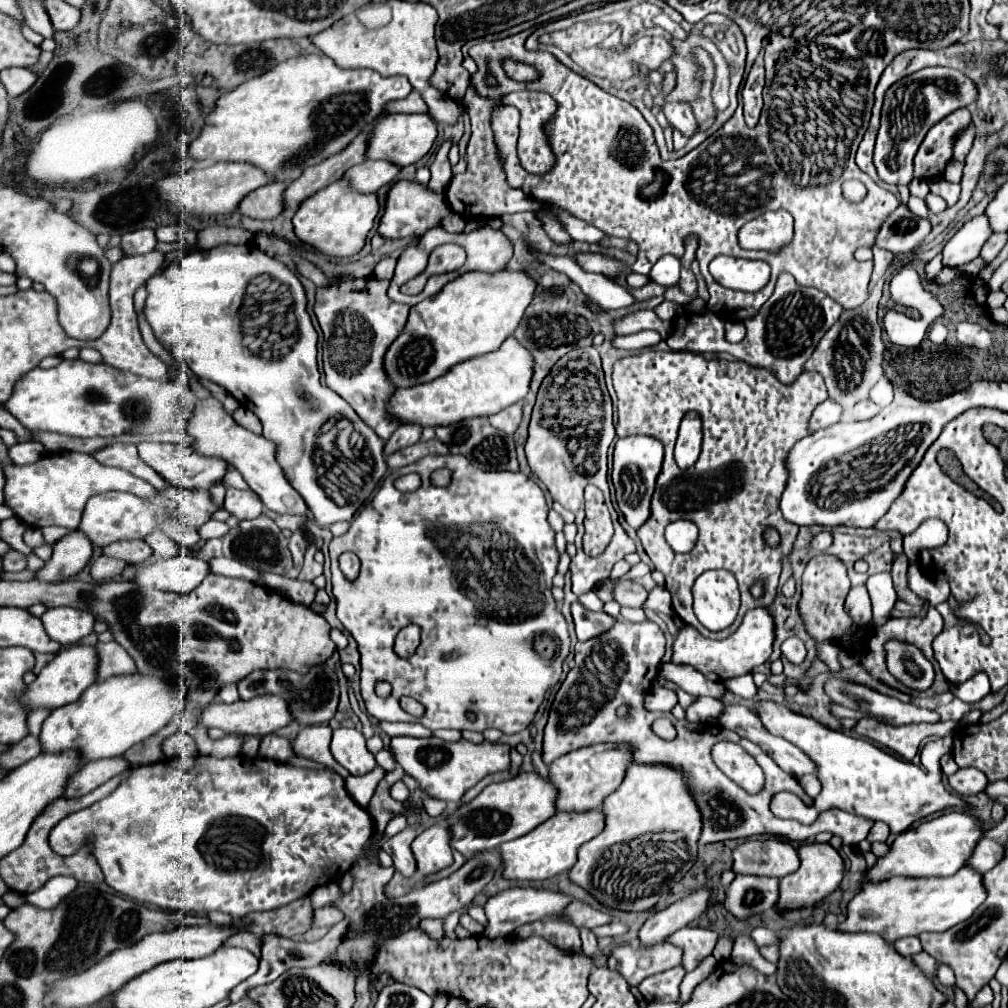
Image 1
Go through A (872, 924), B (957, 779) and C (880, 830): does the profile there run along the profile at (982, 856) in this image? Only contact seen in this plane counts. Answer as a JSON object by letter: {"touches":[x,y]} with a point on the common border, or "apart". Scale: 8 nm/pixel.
{"A":{"touches":[975,869]},"B":"apart","C":"apart"}

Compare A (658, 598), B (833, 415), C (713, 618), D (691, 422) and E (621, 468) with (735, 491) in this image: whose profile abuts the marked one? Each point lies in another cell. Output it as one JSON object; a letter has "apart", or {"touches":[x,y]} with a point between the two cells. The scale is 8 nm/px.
{"A":{"touches":[670,599]},"B":{"touches":[812,413]},"C":{"touches":[693,599]},"D":{"touches":[676,439]},"E":{"touches":[659,472]}}

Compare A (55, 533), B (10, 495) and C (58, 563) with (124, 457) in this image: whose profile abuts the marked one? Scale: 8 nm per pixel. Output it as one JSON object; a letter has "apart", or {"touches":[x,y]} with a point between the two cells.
{"A":"apart","B":{"touches":[126,470]},"C":"apart"}

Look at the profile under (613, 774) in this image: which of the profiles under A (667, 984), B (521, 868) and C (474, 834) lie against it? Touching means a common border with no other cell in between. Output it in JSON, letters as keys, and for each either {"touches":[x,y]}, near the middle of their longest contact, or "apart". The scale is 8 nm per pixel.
{"A":"apart","B":{"touches":[579,811]},"C":{"touches":[557,792]}}

